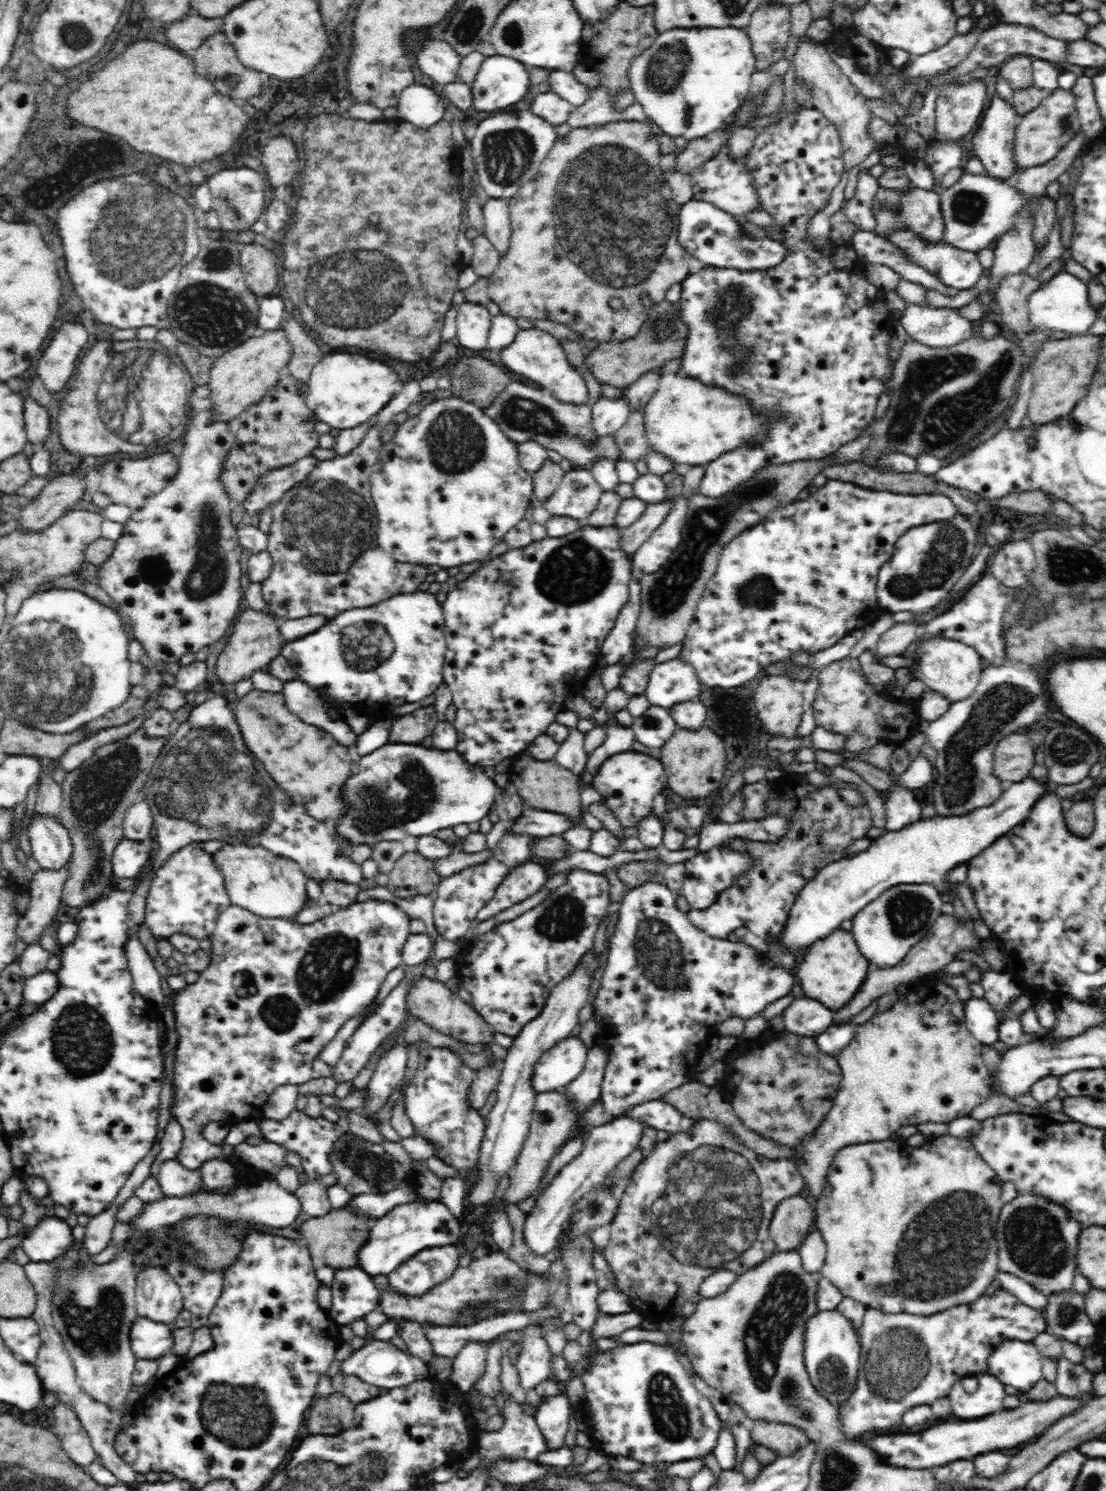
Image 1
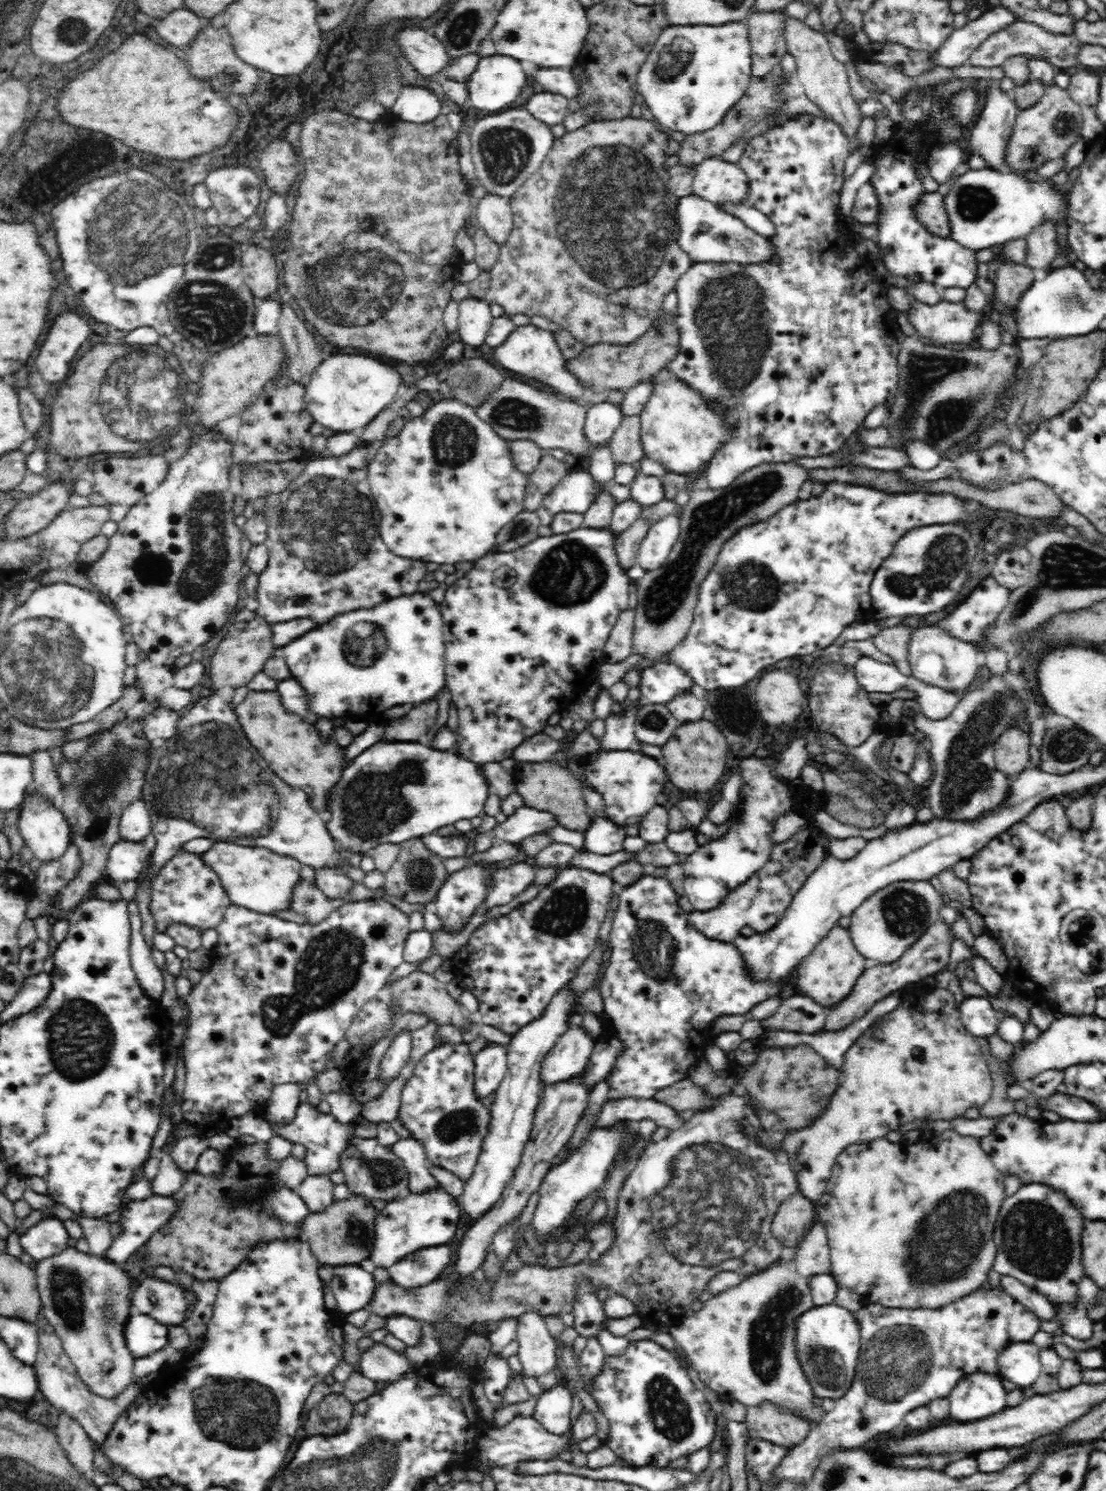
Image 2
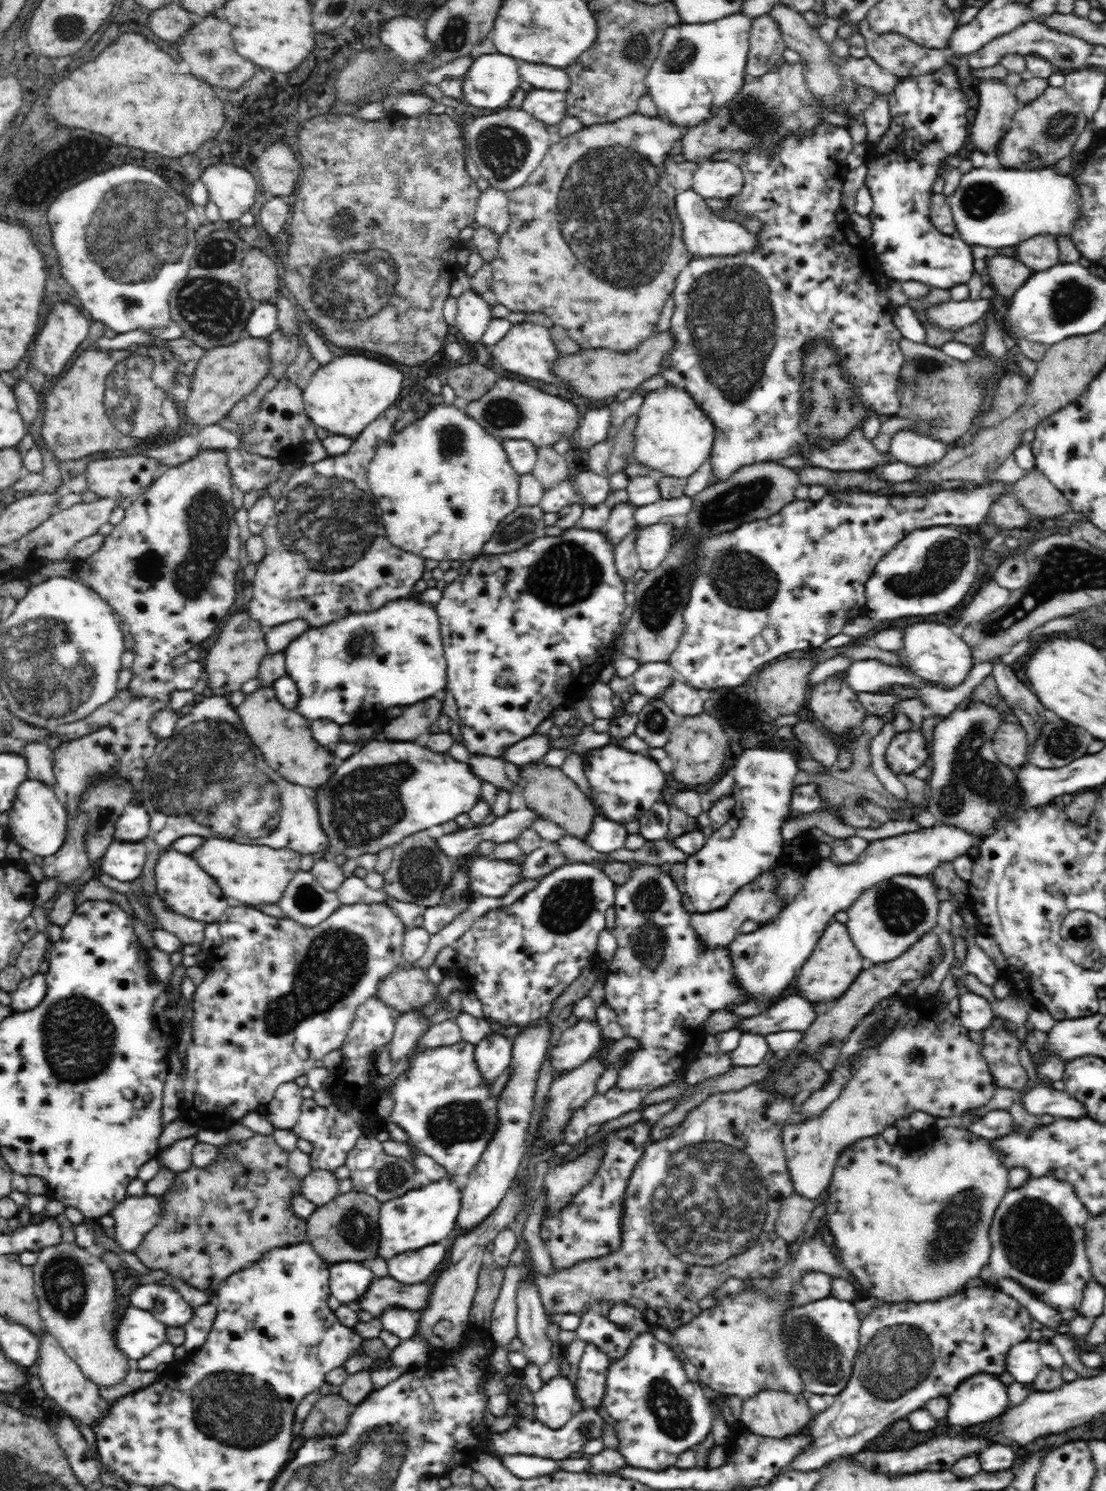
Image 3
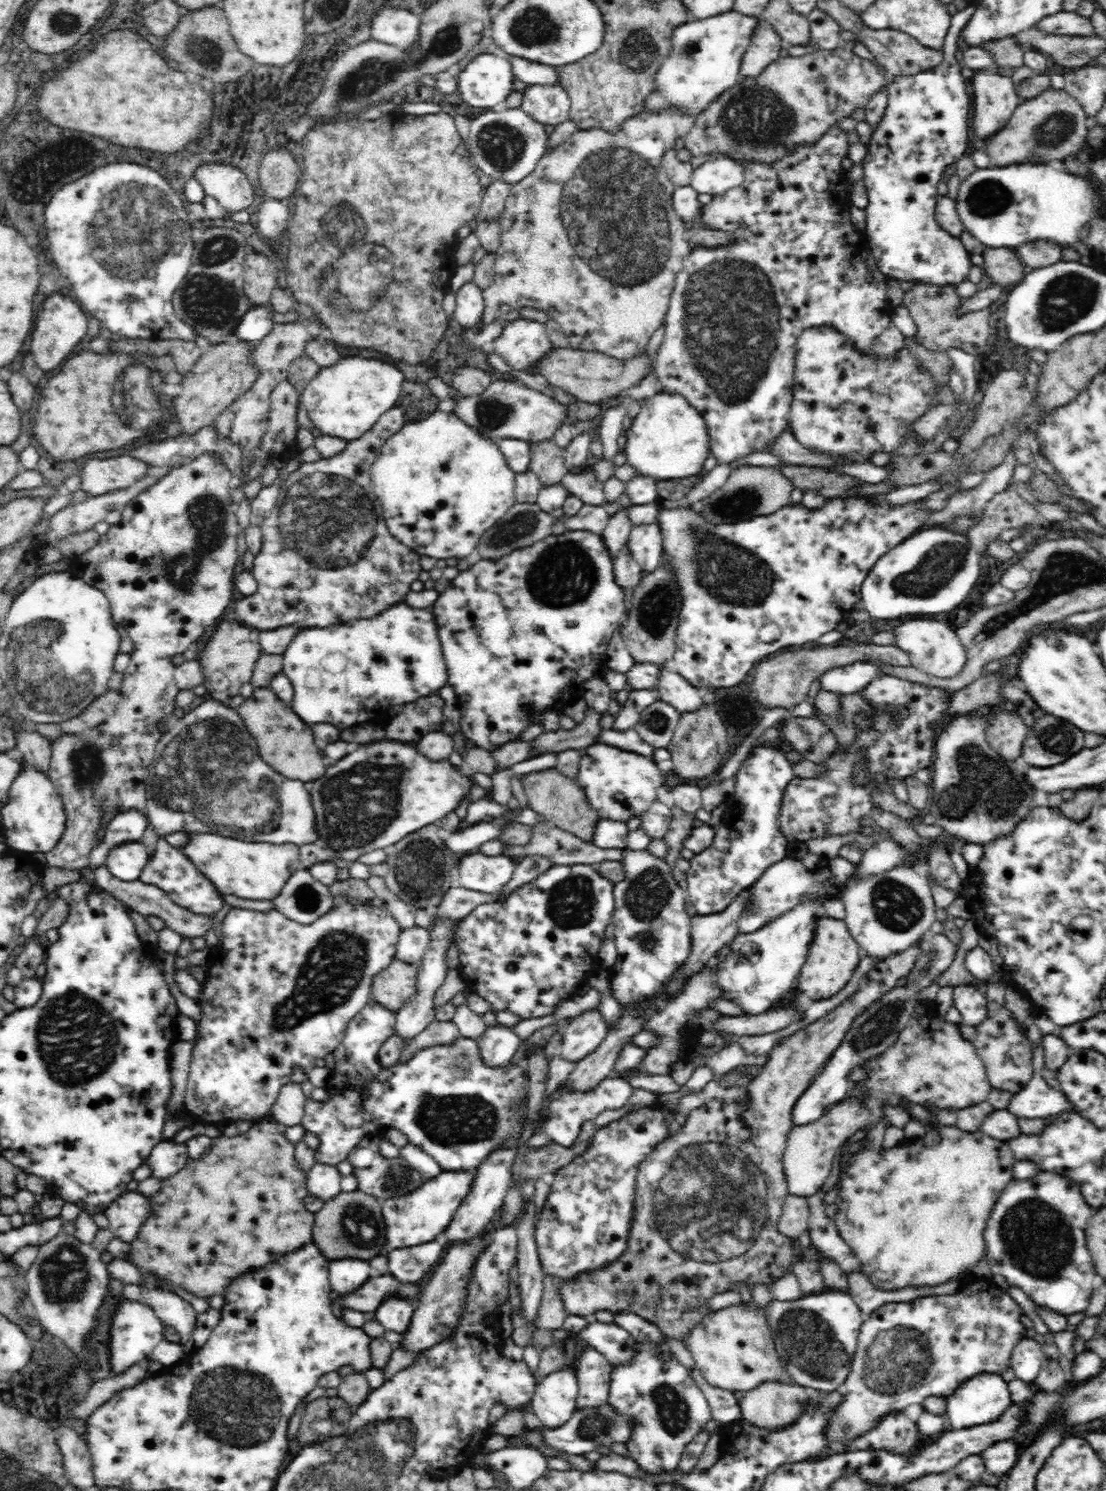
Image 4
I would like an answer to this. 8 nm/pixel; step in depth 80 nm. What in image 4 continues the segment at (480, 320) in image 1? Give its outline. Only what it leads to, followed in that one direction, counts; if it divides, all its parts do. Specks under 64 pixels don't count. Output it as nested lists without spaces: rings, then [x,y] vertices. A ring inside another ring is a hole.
[[[474,281],[466,282],[462,288],[458,288],[456,293],[454,318],[463,327],[468,327],[470,333],[471,328],[477,325],[479,316],[484,310],[483,297],[482,288]]]

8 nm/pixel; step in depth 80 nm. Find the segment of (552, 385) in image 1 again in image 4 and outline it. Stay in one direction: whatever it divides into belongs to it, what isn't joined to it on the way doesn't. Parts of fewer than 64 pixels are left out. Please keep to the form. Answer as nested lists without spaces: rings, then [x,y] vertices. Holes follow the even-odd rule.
[[[524,319],[506,322],[493,345],[494,352],[510,368],[523,372],[529,372],[529,368],[553,346],[544,323]]]

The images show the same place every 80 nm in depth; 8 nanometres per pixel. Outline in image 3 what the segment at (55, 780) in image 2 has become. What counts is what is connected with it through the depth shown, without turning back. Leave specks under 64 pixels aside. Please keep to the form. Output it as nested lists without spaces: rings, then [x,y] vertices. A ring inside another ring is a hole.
[[[28,741],[24,743],[24,760],[27,764],[27,778],[41,779],[53,786],[52,750],[45,741]]]

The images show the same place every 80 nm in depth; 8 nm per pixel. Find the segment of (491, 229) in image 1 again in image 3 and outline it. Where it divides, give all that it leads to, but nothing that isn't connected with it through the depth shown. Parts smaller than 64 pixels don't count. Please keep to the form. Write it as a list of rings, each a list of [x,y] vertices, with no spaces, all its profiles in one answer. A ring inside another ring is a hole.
[[[500,187],[482,191],[475,212],[475,225],[486,226],[502,236],[509,223],[509,193]]]

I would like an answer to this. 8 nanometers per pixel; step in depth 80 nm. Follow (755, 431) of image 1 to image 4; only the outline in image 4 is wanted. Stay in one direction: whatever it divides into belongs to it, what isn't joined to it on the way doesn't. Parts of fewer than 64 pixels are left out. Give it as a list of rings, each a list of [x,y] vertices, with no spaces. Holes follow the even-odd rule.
[[[664,391],[641,401],[636,417],[626,425],[626,444],[620,462],[631,466],[638,475],[655,478],[657,481],[686,478],[702,471],[704,462],[711,452],[710,439],[702,416],[683,400],[679,394]]]

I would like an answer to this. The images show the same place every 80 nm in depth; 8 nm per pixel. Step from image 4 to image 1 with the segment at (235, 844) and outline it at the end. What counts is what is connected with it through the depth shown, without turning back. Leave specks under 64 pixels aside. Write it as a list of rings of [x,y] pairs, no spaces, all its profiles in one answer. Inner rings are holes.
[[[224,843],[218,852],[211,854],[211,859],[222,875],[232,905],[261,917],[291,920],[304,908],[307,877],[296,861],[279,857],[264,847],[248,846],[245,843]]]

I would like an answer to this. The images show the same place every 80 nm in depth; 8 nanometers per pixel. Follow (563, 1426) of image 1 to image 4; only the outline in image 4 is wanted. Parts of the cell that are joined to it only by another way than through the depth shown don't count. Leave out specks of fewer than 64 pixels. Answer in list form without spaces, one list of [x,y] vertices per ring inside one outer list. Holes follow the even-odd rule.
[[[570,1366],[541,1377],[531,1400],[533,1423],[560,1428],[576,1412],[578,1392],[576,1370]]]

